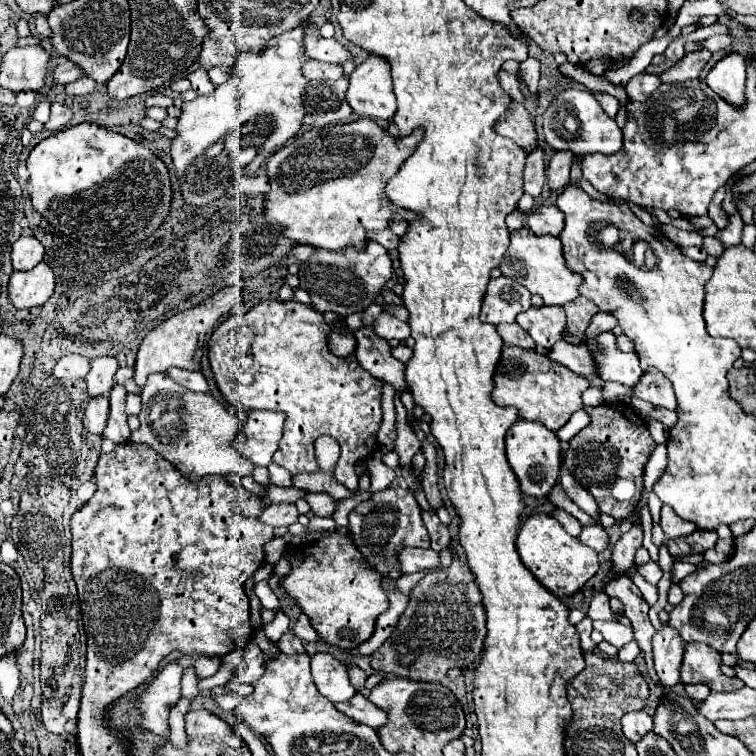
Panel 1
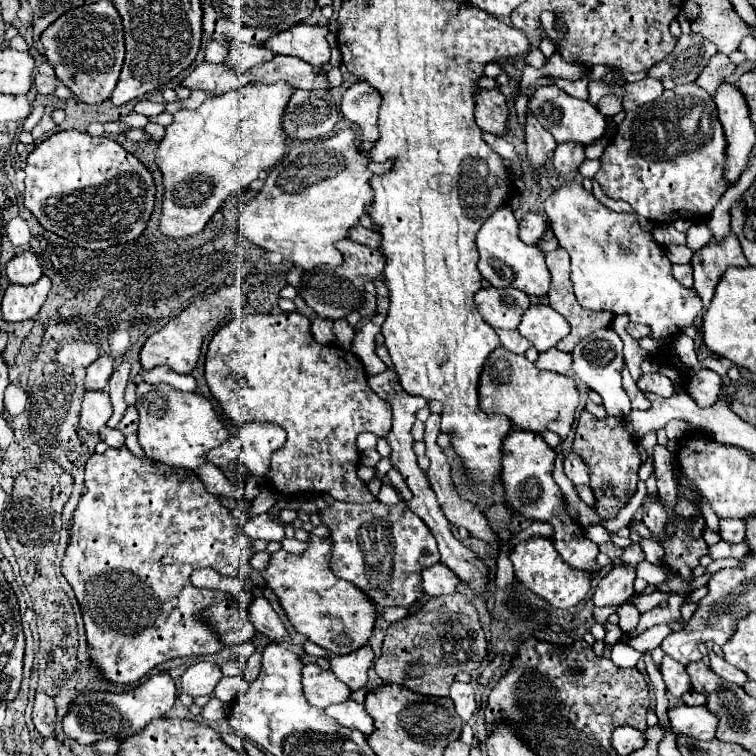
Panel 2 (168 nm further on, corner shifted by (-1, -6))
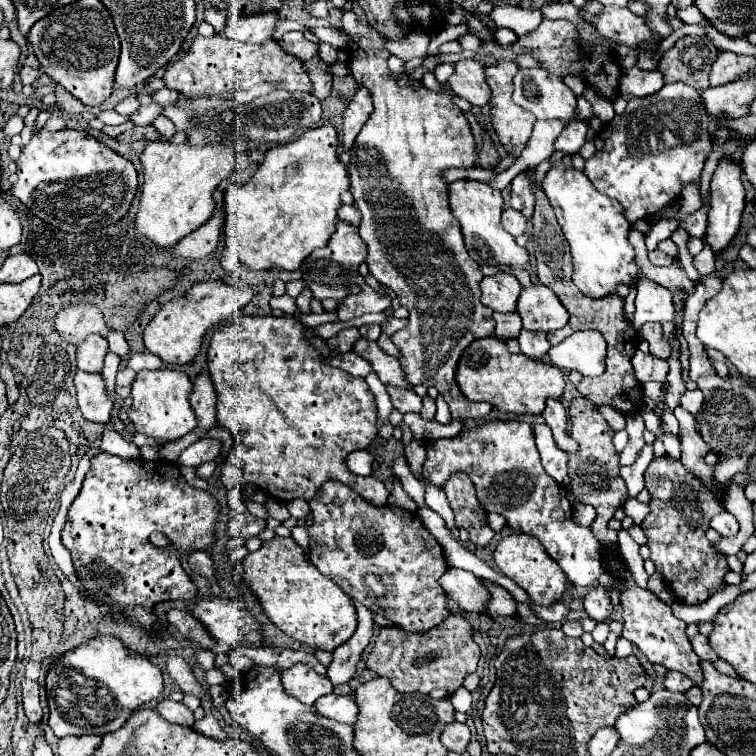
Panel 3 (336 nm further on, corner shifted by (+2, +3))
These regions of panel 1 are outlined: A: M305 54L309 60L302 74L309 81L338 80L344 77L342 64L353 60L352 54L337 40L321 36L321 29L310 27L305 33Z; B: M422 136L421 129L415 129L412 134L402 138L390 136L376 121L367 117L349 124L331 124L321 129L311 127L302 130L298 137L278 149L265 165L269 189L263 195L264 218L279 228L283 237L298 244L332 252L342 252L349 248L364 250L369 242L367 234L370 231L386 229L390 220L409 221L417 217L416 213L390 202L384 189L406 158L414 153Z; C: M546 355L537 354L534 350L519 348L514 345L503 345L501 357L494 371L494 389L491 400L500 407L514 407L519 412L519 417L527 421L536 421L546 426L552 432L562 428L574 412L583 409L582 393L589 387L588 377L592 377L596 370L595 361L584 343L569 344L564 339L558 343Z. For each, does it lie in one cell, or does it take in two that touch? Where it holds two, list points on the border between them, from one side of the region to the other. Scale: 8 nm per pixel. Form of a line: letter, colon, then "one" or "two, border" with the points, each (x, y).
A: two, border (309, 59), (318, 59), (340, 65)
B: one
C: two, border (544, 355), (565, 366), (586, 379)

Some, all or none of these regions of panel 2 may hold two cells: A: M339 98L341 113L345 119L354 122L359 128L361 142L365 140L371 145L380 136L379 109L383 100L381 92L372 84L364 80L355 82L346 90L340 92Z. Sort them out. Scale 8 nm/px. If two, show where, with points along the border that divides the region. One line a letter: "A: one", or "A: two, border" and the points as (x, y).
A: one

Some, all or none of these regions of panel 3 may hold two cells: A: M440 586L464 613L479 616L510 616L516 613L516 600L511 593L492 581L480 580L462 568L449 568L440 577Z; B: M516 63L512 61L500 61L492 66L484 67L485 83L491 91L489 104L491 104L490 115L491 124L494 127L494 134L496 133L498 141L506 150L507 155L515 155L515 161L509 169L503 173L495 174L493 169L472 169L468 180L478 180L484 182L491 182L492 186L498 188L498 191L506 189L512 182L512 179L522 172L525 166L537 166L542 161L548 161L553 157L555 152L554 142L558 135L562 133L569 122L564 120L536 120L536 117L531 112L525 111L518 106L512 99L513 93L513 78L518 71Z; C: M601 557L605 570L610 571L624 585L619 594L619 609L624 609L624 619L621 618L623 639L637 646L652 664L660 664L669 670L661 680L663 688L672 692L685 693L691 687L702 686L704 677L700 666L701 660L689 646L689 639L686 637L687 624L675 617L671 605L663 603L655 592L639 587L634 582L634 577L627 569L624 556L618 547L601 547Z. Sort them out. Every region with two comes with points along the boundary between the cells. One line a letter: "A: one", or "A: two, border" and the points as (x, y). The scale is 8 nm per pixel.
A: two, border (482, 580), (481, 582), (490, 591), (490, 600), (487, 603), (487, 611), (490, 616)
B: two, border (537, 120), (533, 124), (530, 138), (520, 156), (516, 159)
C: two, border (669, 670), (682, 672), (695, 685)

